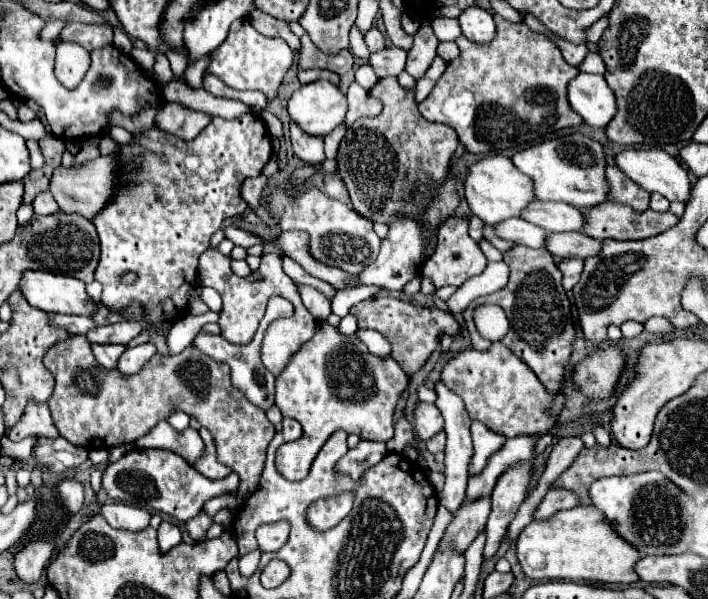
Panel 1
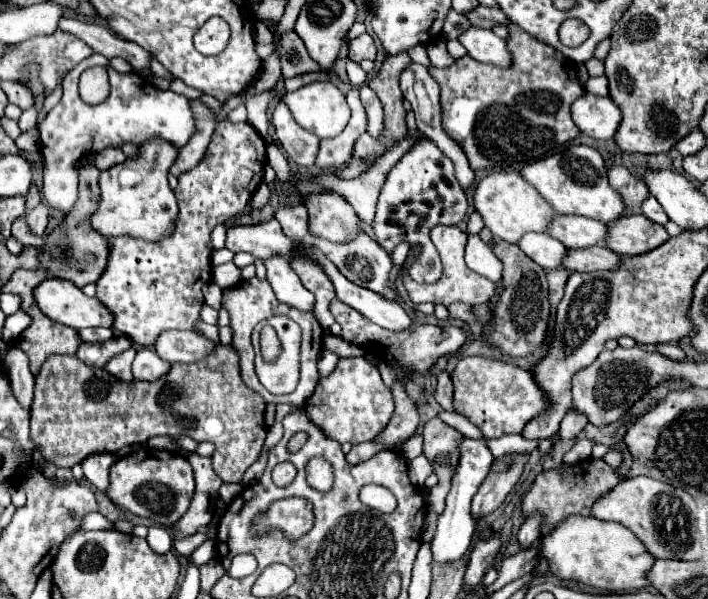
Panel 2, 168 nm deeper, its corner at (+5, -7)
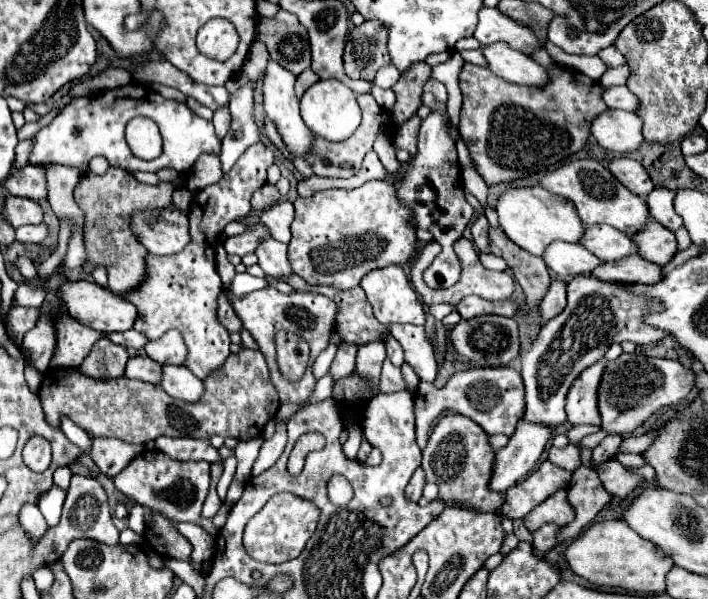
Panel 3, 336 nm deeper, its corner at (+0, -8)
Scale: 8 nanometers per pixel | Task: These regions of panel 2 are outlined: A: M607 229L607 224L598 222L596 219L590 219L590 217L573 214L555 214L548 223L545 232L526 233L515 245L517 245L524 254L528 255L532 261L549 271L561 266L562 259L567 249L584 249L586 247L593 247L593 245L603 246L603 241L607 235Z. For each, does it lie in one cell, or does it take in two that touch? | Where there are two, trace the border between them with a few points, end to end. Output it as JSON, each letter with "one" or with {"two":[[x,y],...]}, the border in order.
{"A":{"two":[[545,232],[556,238],[567,248]]}}

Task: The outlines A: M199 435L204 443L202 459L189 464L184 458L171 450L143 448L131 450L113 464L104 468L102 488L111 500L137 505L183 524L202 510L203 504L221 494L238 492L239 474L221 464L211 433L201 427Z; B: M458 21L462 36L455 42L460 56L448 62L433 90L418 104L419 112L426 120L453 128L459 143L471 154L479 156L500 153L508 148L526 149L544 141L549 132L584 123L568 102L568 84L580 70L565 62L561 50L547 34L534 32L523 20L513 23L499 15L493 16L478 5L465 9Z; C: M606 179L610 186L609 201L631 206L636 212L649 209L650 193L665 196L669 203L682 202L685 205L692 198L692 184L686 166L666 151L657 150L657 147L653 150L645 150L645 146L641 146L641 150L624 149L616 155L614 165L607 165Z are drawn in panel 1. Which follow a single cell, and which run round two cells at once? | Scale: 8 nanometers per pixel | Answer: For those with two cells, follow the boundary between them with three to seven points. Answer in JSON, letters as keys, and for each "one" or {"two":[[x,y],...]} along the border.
{"A":{"two":[[192,464],[202,475],[211,479],[220,479],[232,471]]},"B":{"two":[[495,16],[493,18],[496,26],[495,35],[490,41],[476,43],[462,35]]},"C":{"two":[[615,163],[630,179],[649,193]]}}

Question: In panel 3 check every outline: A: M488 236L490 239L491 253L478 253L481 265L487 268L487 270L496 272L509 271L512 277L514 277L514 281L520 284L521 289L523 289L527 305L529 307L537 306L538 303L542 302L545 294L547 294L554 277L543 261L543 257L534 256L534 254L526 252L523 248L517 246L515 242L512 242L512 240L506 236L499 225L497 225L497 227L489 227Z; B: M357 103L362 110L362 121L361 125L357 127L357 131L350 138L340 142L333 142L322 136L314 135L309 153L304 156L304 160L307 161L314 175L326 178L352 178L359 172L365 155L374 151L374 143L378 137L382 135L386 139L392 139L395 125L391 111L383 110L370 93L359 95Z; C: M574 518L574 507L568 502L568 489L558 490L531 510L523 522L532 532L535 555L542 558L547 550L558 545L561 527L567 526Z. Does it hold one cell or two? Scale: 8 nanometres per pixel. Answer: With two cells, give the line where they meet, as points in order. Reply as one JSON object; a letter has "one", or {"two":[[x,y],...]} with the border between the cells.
{"A":{"two":[[491,253],[498,254],[506,263],[508,270]]},"B":"one","C":{"two":[[560,527],[556,523],[547,522],[532,533]]}}

